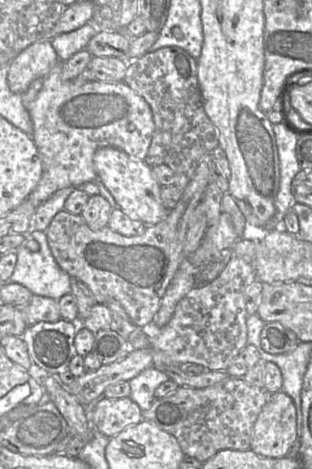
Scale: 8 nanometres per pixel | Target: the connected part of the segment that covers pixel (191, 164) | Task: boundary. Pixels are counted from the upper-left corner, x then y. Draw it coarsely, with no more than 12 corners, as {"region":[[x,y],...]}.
{"region":[[176,46],[128,62],[150,106],[148,166],[184,191],[219,146],[197,61]]}

